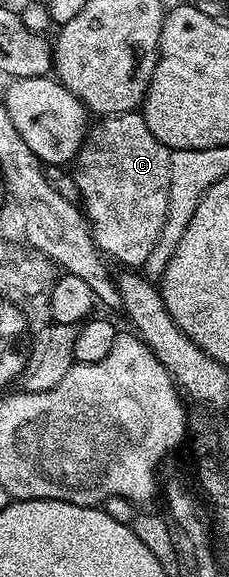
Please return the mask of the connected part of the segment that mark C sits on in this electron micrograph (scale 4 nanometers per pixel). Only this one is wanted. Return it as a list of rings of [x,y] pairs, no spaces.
[[[139,111],[123,112],[120,115],[112,115],[103,117],[95,121],[90,127],[89,132],[84,137],[83,146],[80,147],[79,153],[73,160],[70,173],[75,179],[76,185],[81,197],[81,205],[88,222],[91,224],[91,234],[94,243],[99,251],[107,258],[120,262],[124,268],[140,268],[143,267],[146,258],[150,256],[150,252],[156,245],[158,238],[161,236],[162,228],[165,226],[166,210],[169,208],[169,188],[170,188],[170,158],[171,149],[164,143],[158,142],[154,138],[154,134],[150,133],[150,128],[146,126],[143,113]]]

